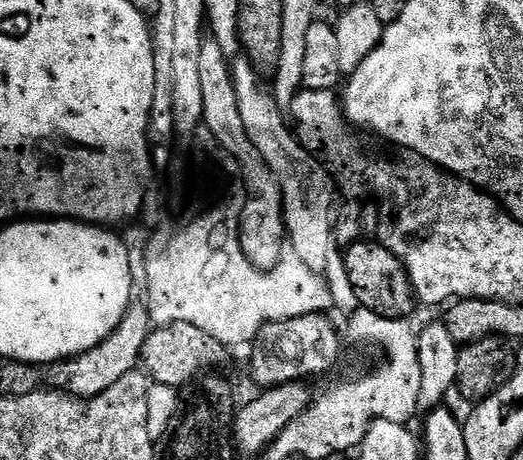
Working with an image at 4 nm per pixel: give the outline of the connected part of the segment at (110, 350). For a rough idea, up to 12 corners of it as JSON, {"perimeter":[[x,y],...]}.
{"perimeter":[[135,304],[96,347],[44,373],[72,397],[104,395],[135,372],[150,311]]}

